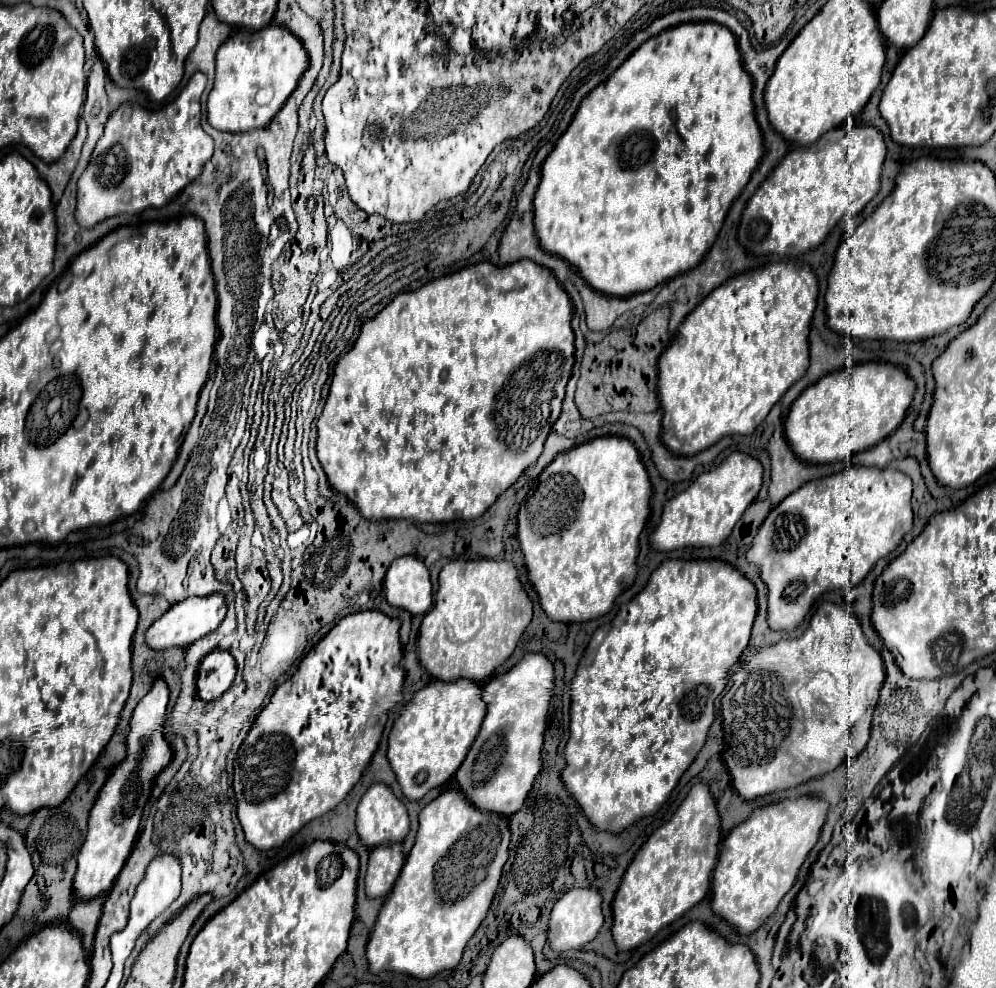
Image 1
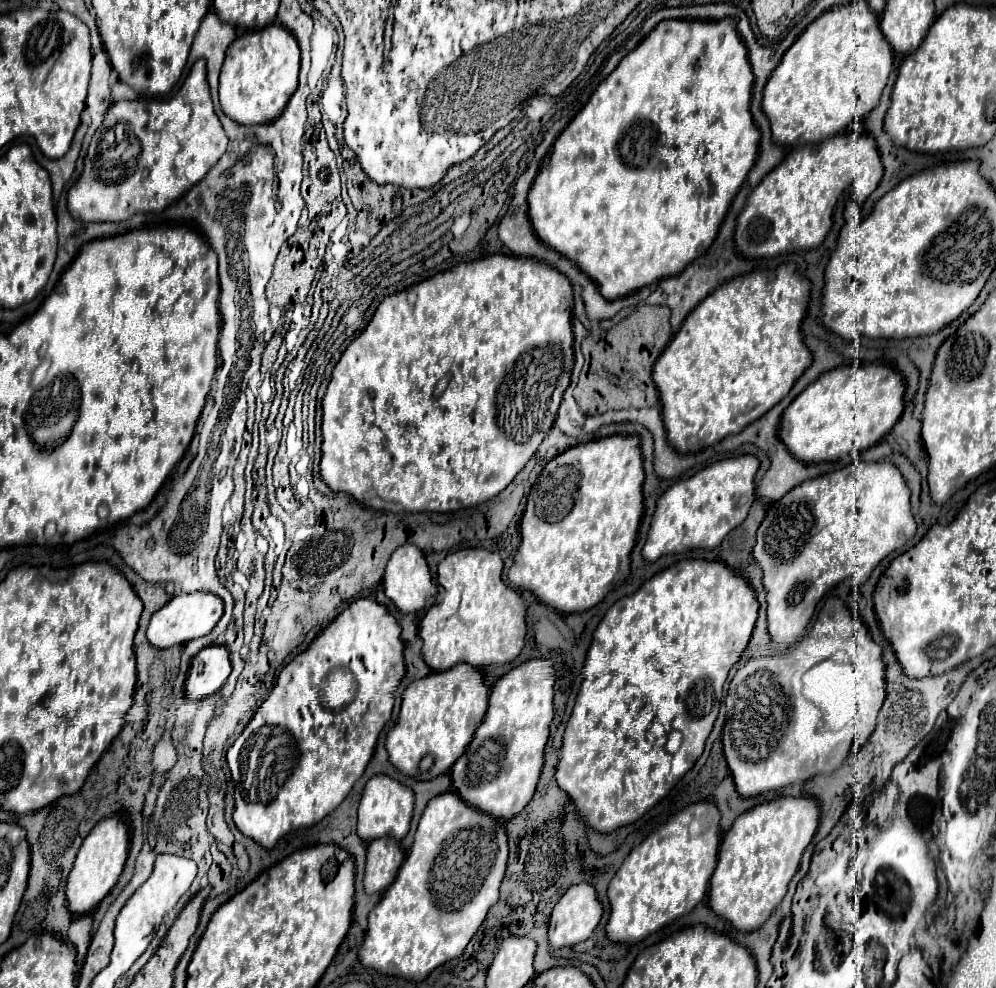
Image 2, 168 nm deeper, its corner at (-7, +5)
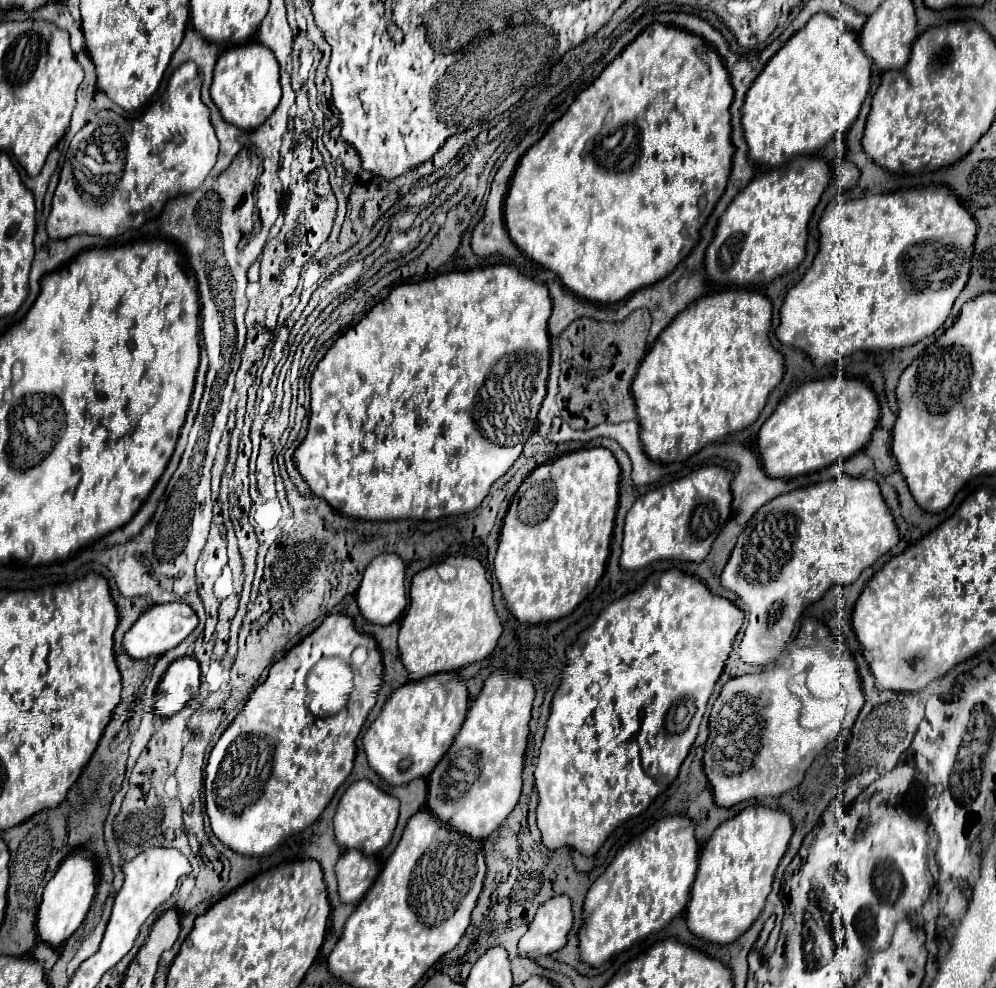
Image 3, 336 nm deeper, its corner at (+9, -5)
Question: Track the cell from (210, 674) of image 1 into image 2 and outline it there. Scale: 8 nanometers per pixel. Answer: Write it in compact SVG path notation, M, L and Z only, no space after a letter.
M208 646L200 650L190 666L190 674L186 680L186 696L200 700L216 694L230 676L230 672L232 662L224 646Z

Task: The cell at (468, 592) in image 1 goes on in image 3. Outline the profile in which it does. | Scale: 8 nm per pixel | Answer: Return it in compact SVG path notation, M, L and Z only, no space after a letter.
M468 556L448 558L448 564L458 568L456 578L450 582L438 576L436 566L424 568L410 582L410 606L398 634L400 660L410 680L480 662L494 650L502 634L502 624L492 604L492 584L486 578L484 566Z

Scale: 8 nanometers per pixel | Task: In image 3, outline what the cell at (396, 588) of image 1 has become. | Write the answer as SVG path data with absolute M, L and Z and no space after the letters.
M380 554L376 556L364 570L362 582L356 590L356 602L360 608L360 614L364 616L366 622L378 624L378 626L388 626L396 618L404 614L406 608L406 586L404 586L404 562L396 554Z

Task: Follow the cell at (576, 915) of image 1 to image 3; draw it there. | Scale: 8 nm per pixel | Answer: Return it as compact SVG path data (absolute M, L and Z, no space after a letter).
M554 896L538 908L528 932L518 942L518 952L528 958L538 958L560 950L566 944L566 934L570 932L572 922L570 898Z

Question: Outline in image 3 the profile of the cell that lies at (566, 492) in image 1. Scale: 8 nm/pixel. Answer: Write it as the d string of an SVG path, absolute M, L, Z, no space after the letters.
M584 448L562 454L540 464L518 488L504 516L494 574L500 582L508 610L520 622L540 624L568 616L598 584L610 554L610 540L618 508L620 466L614 454L604 448Z

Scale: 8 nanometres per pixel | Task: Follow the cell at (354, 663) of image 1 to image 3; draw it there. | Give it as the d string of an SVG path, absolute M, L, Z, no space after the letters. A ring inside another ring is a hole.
M338 614L328 616L312 634L308 634L300 644L288 650L282 656L282 660L274 662L266 682L252 692L242 712L224 730L224 734L212 748L206 764L206 778L204 778L206 814L210 818L210 828L218 836L218 840L242 856L264 856L272 854L284 840L288 840L288 836L312 826L332 800L338 786L352 772L356 756L354 740L376 702L380 684L382 684L382 660L376 648L376 640L372 636L356 632L350 616L338 616ZM356 646L368 648L368 660L360 666L352 666L354 690L348 698L348 704L332 717L316 718L310 722L310 712L304 704L306 676L310 668L324 656L340 656L350 664L350 656Z

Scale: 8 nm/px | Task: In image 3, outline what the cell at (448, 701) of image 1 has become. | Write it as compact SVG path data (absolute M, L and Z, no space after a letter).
M440 672L416 682L406 682L390 694L382 712L366 730L362 742L372 770L392 786L426 778L448 752L468 712L466 684L452 672Z

